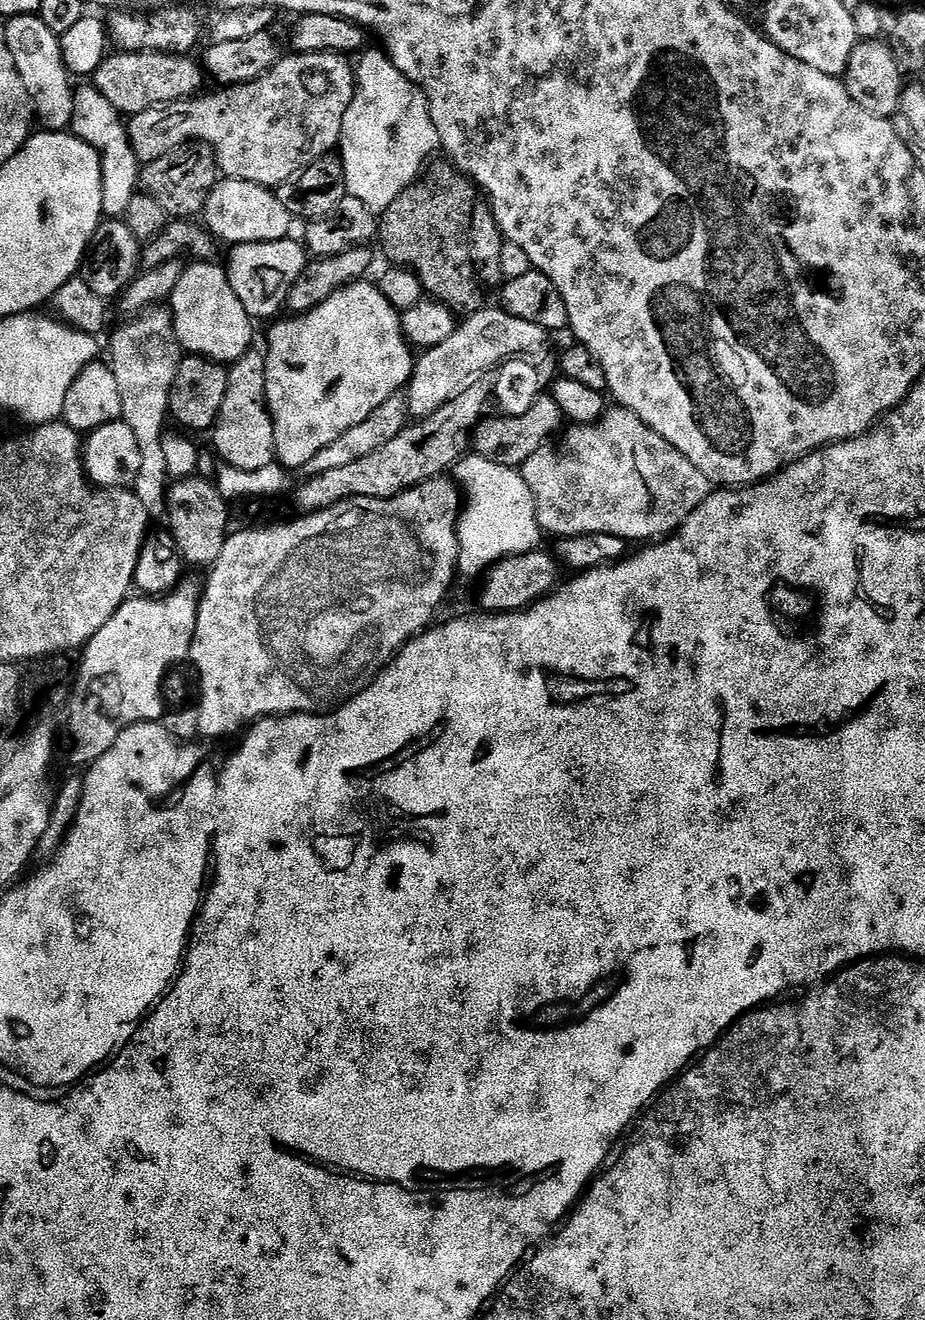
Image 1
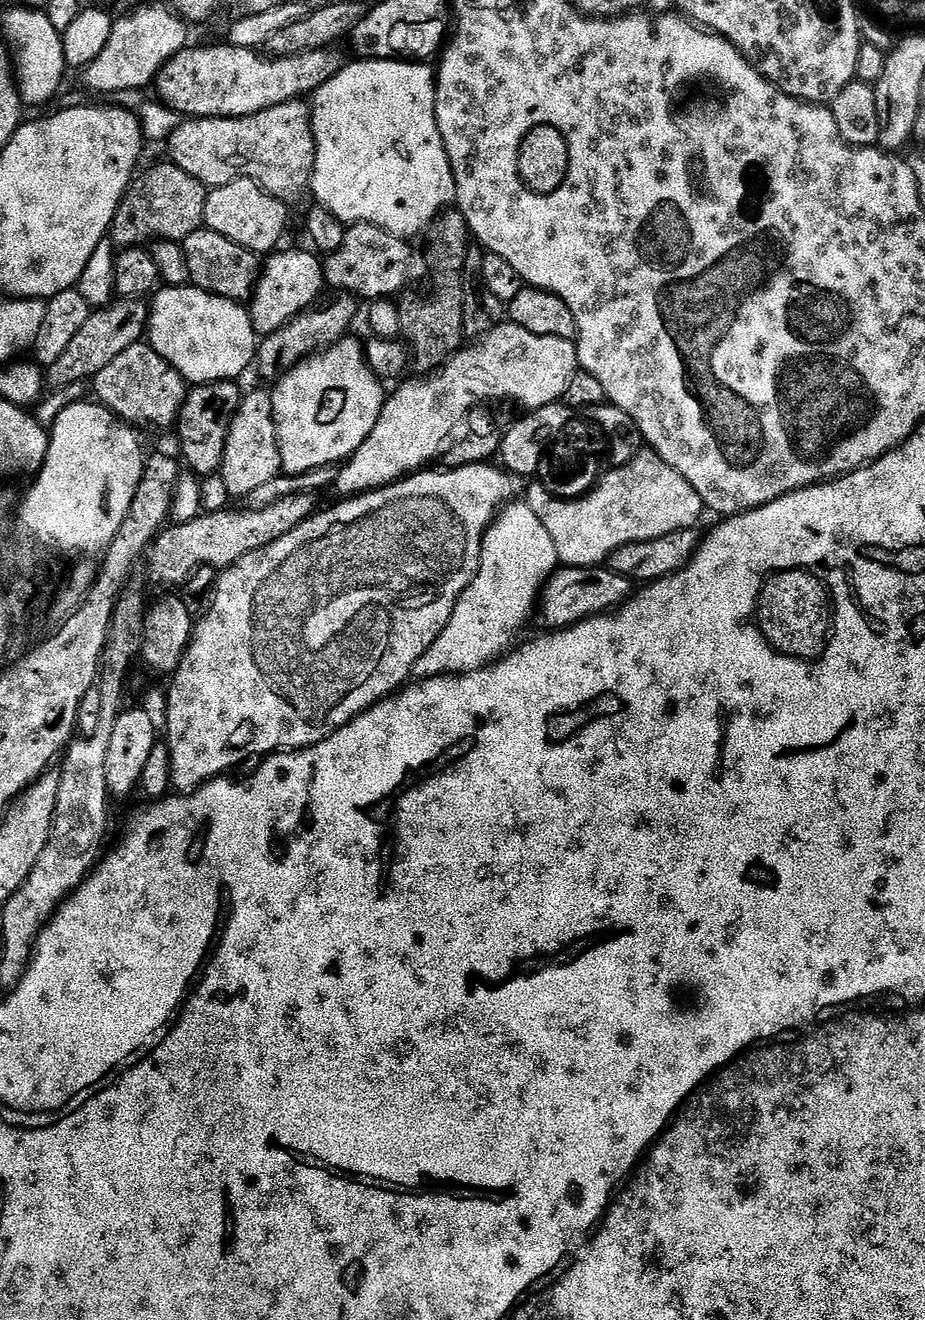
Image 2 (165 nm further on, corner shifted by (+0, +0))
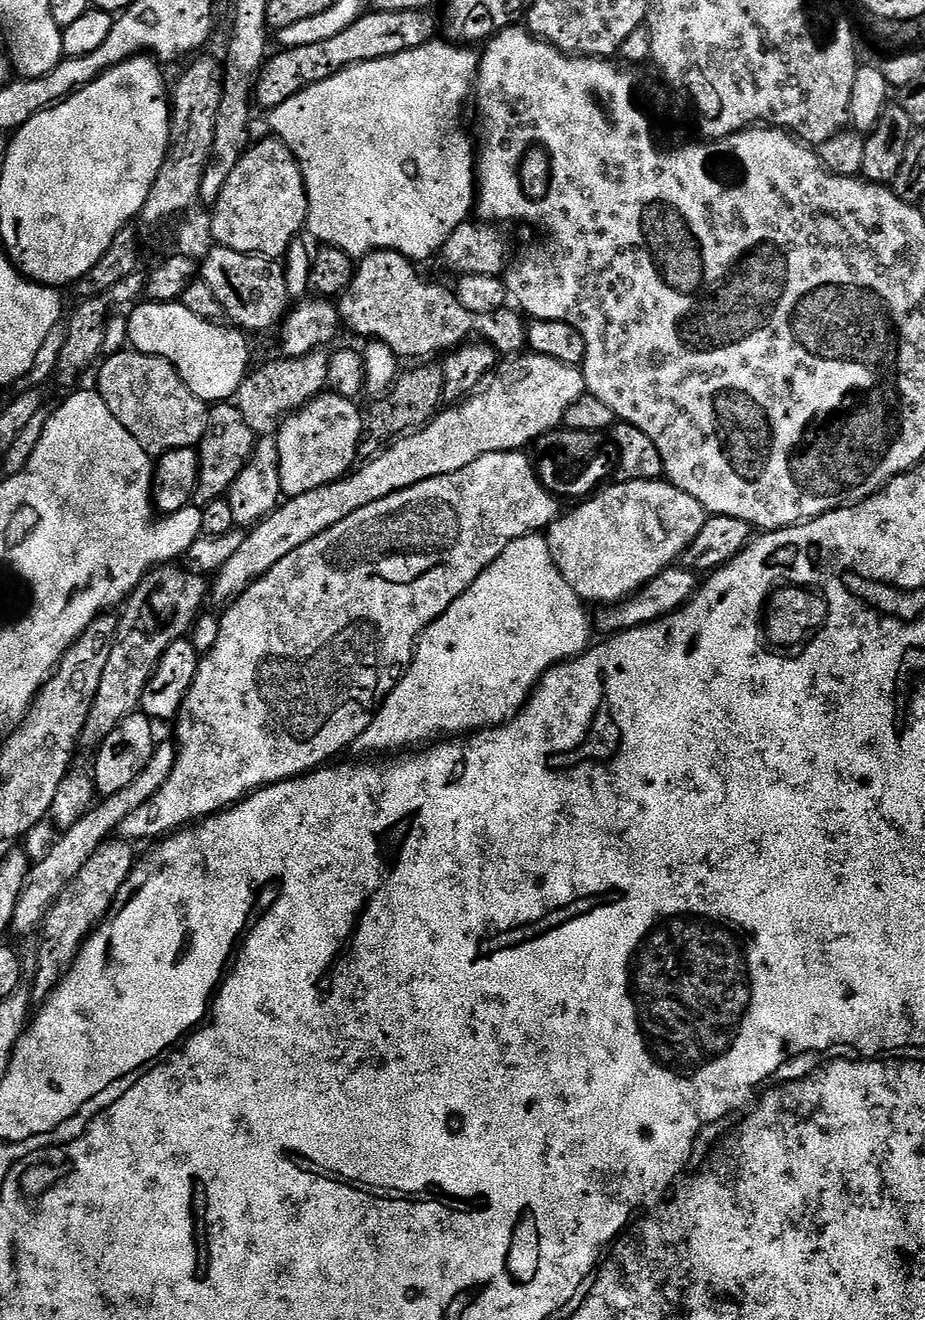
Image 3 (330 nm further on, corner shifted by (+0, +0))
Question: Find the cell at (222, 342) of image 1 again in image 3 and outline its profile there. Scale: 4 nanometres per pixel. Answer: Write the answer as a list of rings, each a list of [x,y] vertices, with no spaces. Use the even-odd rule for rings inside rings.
[[[140,302],[127,313],[127,343],[147,356],[160,356],[174,366],[188,389],[205,402],[228,402],[236,395],[250,371],[245,333],[220,322],[190,314],[179,302],[153,304]]]

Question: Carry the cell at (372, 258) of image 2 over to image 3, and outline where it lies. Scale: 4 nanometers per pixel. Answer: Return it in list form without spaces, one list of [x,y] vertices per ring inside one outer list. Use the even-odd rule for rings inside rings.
[[[371,252],[369,256],[363,257],[355,265],[350,286],[338,300],[343,327],[347,331],[349,328],[356,336],[365,336],[363,338],[365,341],[386,345],[401,361],[412,360],[408,362],[424,362],[429,358],[443,357],[469,339],[468,331],[471,328],[480,332],[479,339],[491,344],[497,353],[516,352],[512,354],[520,354],[525,351],[528,330],[525,317],[519,311],[511,312],[511,307],[505,306],[490,313],[489,316],[472,316],[471,319],[468,319],[451,287],[443,288],[440,284],[427,284],[416,273],[416,268],[417,265],[413,261],[396,252]]]

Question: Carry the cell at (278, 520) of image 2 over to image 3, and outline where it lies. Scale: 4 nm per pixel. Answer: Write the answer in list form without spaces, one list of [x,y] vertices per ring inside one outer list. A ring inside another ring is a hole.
[[[157,566],[142,578],[142,582],[132,591],[132,595],[124,601],[118,612],[116,635],[112,638],[110,658],[106,662],[106,670],[102,670],[102,678],[98,682],[98,694],[90,706],[90,714],[86,718],[86,726],[80,735],[80,744],[83,747],[99,749],[99,746],[113,730],[127,718],[133,715],[140,707],[142,690],[146,690],[146,682],[154,674],[162,654],[176,640],[185,639],[192,631],[192,624],[196,617],[201,615],[205,597],[209,595],[210,584],[203,575],[185,570],[180,566]]]

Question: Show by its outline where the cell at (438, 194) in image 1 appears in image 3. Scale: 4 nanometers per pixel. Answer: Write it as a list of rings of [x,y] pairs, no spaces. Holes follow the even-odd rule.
[[[420,362],[409,368],[412,368],[409,372],[401,371],[397,375],[390,395],[383,401],[385,404],[380,412],[381,420],[367,421],[358,453],[361,461],[371,460],[379,452],[383,452],[389,442],[423,428],[437,412],[441,411],[444,400],[443,367],[436,362]]]

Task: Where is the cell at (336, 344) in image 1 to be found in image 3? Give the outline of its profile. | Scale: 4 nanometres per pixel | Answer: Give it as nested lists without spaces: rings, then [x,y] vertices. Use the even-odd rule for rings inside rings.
[[[321,394],[280,425],[276,445],[280,455],[280,491],[285,497],[335,484],[357,463],[366,420],[360,417],[356,406],[356,400]]]

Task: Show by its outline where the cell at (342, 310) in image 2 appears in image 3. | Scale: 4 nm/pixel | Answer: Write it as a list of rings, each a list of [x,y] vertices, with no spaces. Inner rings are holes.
[[[321,350],[306,354],[302,358],[272,360],[269,364],[262,365],[257,372],[256,369],[249,371],[234,397],[236,408],[242,414],[242,418],[246,418],[246,426],[250,426],[250,430],[257,434],[275,433],[289,416],[299,412],[301,408],[305,408],[315,396],[321,395],[328,388],[328,379],[326,378],[328,358],[329,353]]]

